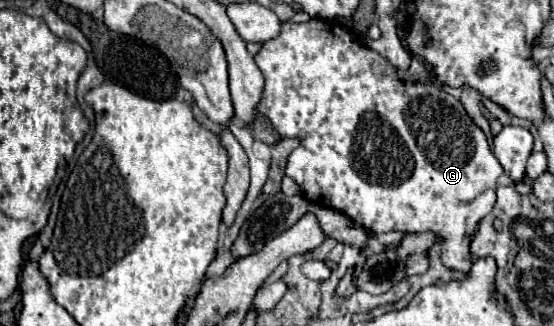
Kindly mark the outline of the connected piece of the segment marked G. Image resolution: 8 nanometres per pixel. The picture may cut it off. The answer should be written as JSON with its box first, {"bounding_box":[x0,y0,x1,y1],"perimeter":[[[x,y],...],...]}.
{"bounding_box":[254,18,502,274],"perimeter":[[[310,18],[308,22],[300,22],[300,24],[290,22],[290,20],[284,22],[280,36],[276,40],[270,40],[268,44],[262,44],[262,50],[254,56],[254,60],[256,60],[256,64],[262,70],[264,80],[266,80],[264,96],[258,104],[258,112],[264,114],[272,122],[272,126],[280,132],[280,136],[300,140],[300,146],[296,150],[292,150],[292,154],[288,158],[286,176],[290,176],[300,186],[300,192],[308,202],[338,210],[338,212],[350,216],[354,222],[362,224],[364,228],[370,228],[376,234],[392,232],[392,230],[416,232],[416,234],[432,232],[436,236],[434,246],[440,252],[442,264],[450,270],[456,270],[456,272],[464,272],[464,274],[470,272],[470,268],[472,268],[470,248],[468,248],[470,238],[472,238],[478,222],[486,214],[490,214],[490,210],[494,208],[496,184],[498,184],[498,178],[502,176],[502,168],[500,168],[498,160],[494,158],[492,150],[488,148],[488,140],[486,140],[484,132],[472,124],[472,120],[466,114],[460,100],[456,100],[454,96],[446,94],[442,88],[436,88],[436,86],[402,82],[396,74],[396,68],[388,62],[388,58],[380,56],[376,50],[370,50],[366,44],[362,44],[352,32],[348,32],[340,24],[330,22],[330,20],[320,20],[320,18]]]}

